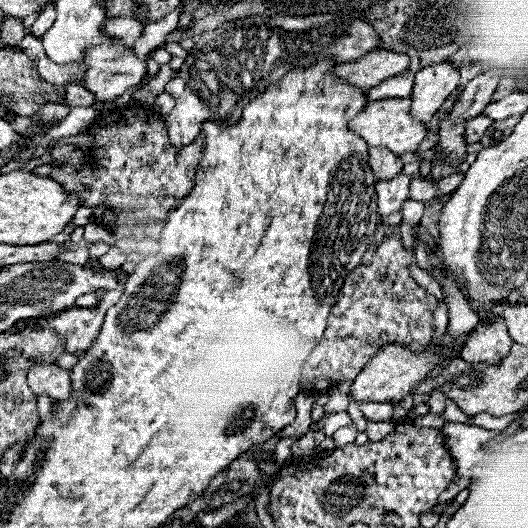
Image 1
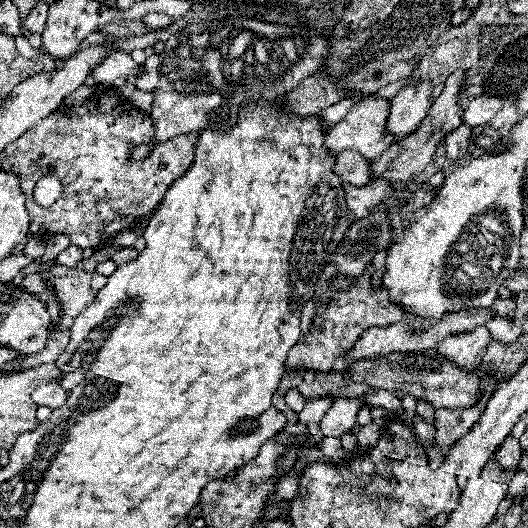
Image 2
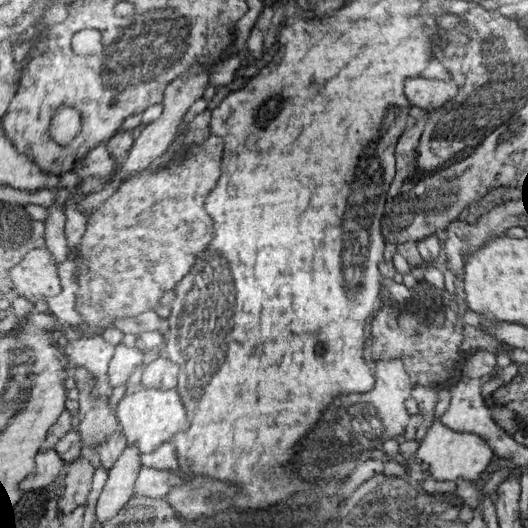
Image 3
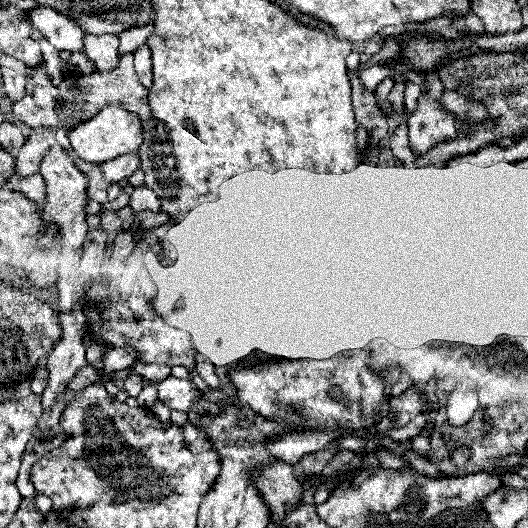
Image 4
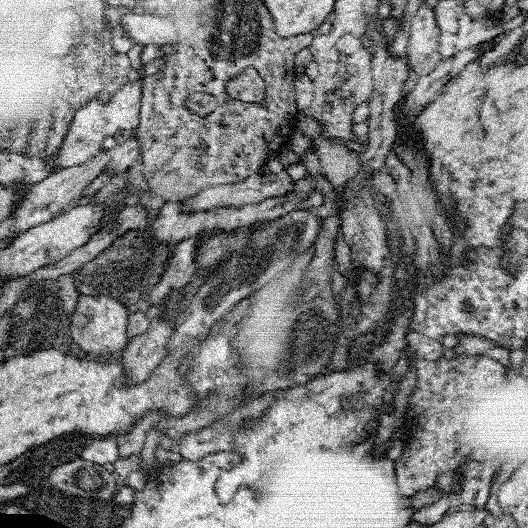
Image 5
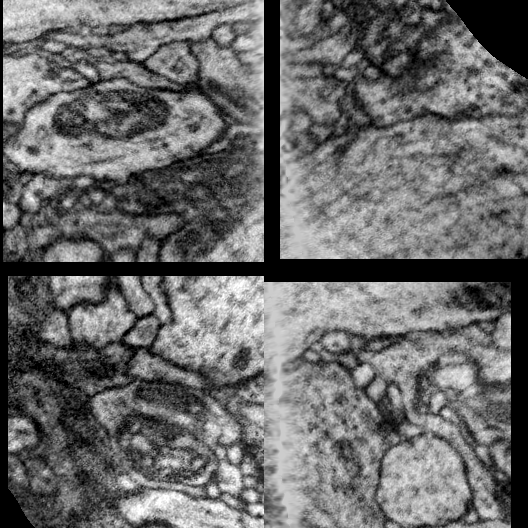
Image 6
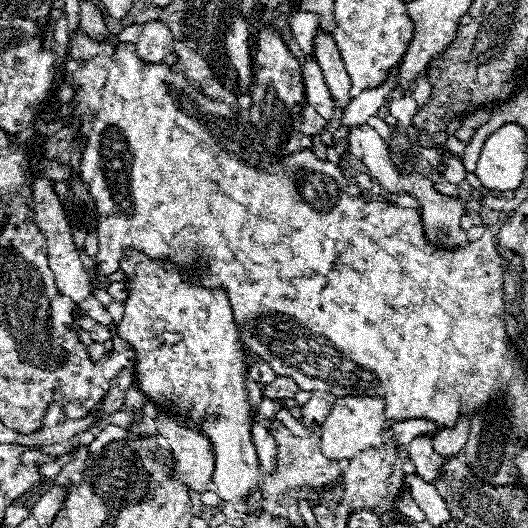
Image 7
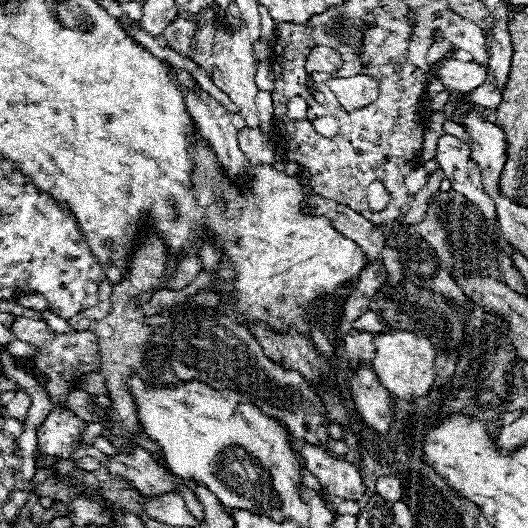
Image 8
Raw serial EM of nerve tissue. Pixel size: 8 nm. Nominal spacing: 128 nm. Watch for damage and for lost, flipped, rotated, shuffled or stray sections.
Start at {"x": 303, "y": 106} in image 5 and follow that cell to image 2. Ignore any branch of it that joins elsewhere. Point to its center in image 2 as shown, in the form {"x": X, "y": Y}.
{"x": 71, "y": 257}

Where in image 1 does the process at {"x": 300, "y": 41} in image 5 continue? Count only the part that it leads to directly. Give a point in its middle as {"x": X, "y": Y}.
{"x": 125, "y": 159}

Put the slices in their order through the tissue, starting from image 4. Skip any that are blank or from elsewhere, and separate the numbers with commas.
4, 7, 3, 1, 2, 6, 8, 5

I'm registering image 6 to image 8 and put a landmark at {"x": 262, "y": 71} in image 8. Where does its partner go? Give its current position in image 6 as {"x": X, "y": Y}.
{"x": 388, "y": 390}

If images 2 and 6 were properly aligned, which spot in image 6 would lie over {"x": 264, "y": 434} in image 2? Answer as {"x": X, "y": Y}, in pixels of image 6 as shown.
{"x": 405, "y": 130}

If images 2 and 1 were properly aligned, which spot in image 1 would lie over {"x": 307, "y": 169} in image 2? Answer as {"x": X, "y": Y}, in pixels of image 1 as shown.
{"x": 330, "y": 166}

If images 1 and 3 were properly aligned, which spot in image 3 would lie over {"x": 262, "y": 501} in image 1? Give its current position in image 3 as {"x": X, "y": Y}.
{"x": 237, "y": 18}

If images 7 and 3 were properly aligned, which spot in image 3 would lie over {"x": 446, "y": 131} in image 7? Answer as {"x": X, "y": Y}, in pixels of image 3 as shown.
{"x": 464, "y": 393}

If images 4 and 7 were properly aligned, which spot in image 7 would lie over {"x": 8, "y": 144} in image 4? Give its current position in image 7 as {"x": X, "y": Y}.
{"x": 317, "y": 523}

